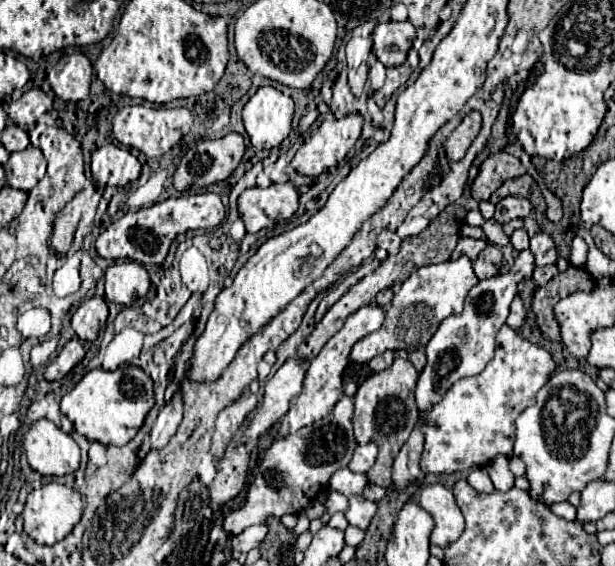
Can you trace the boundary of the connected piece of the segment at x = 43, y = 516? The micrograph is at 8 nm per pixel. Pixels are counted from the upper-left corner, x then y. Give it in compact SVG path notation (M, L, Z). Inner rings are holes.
M47 483L27 495L27 503L23 509L25 519L25 533L37 543L37 545L53 545L55 541L61 541L71 533L71 529L79 523L83 509L85 509L85 497L61 483Z

